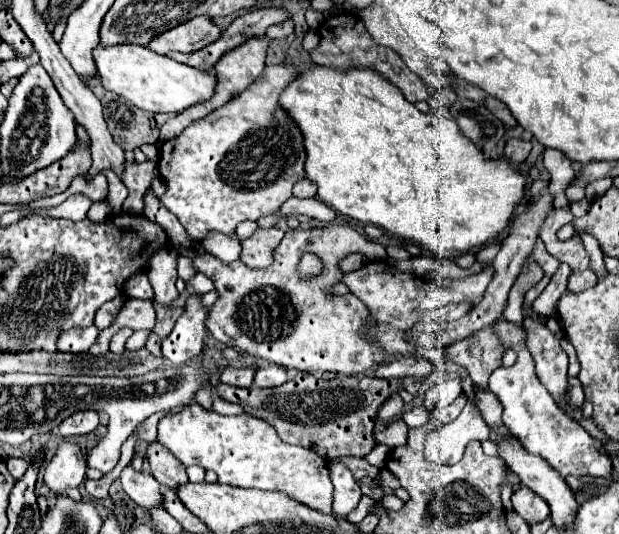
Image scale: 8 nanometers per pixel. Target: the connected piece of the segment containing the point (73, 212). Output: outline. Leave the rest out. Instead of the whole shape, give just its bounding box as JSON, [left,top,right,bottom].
[35,193,93,221]

